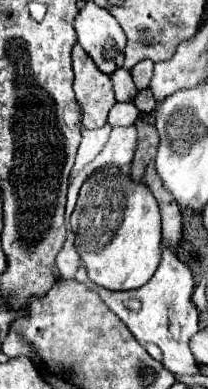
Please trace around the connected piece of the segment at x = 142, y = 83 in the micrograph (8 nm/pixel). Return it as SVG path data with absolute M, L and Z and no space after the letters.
M149 59L139 61L131 69L131 75L133 75L133 81L135 81L137 89L147 89L149 81L151 81L151 75L153 75L153 61L149 61Z

